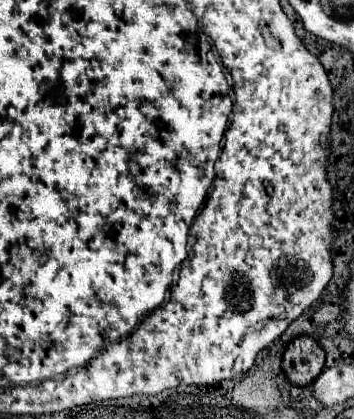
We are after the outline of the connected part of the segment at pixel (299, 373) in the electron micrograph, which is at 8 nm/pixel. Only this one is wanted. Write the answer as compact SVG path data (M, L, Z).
M300 335L288 343L282 369L292 383L310 385L322 373L324 361L326 353L318 341L310 335Z

